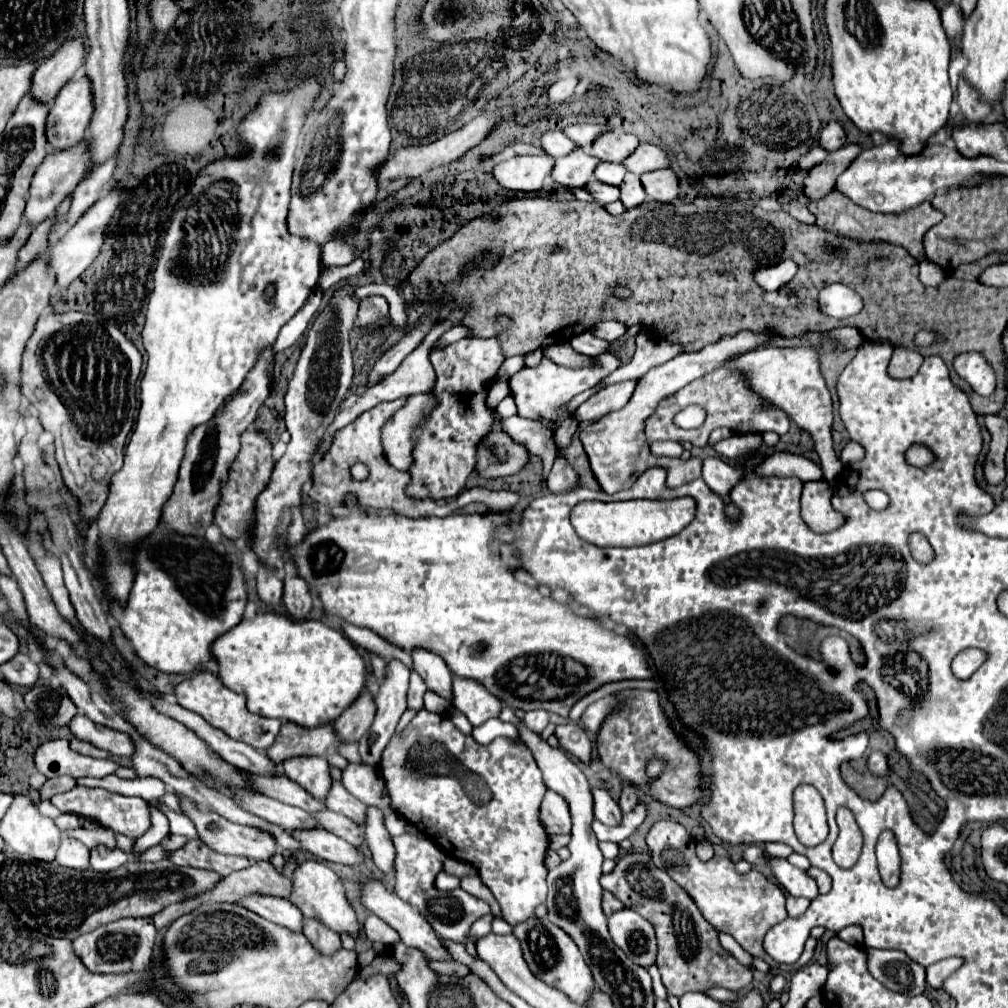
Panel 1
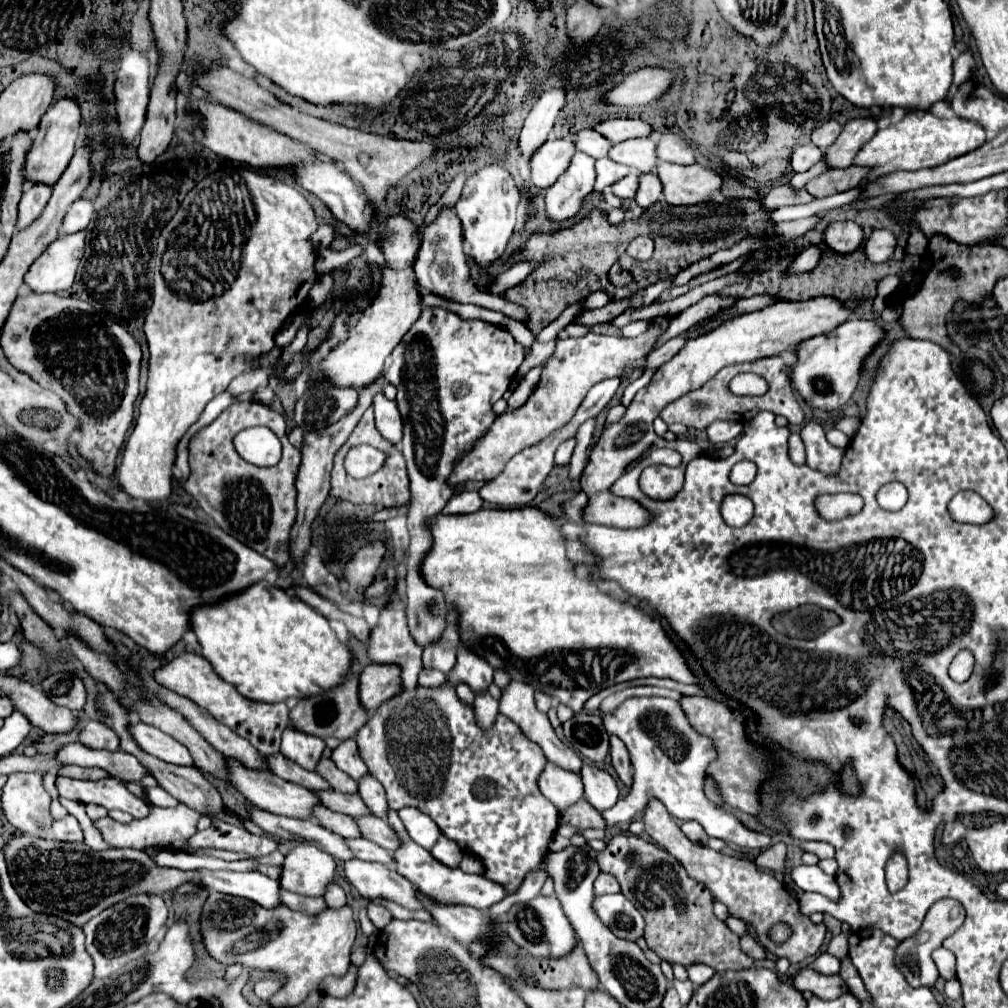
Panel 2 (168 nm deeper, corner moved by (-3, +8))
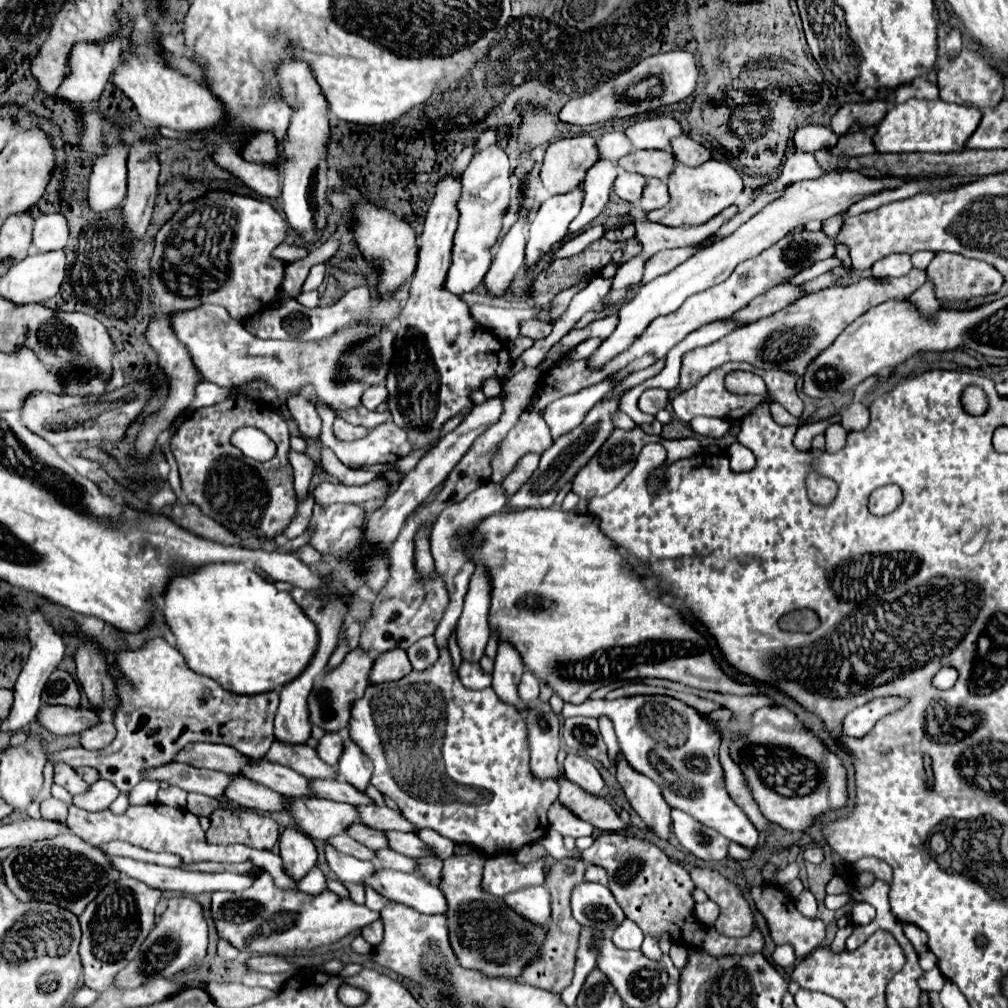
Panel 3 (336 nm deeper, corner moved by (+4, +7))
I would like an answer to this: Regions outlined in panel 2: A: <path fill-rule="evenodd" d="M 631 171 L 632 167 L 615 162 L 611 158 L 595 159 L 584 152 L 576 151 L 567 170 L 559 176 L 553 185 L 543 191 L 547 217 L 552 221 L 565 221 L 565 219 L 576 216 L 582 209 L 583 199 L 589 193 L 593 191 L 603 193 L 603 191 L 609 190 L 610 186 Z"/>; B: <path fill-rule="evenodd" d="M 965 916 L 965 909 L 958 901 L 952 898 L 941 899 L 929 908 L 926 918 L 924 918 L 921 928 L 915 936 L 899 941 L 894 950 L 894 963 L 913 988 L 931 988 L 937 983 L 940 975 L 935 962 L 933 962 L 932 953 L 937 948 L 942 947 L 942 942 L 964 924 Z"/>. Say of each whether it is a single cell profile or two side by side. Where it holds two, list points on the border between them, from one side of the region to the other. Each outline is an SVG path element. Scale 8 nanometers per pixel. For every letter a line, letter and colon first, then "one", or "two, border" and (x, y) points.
A: two, border (596, 159), (593, 165), (595, 172), (594, 190)
B: one

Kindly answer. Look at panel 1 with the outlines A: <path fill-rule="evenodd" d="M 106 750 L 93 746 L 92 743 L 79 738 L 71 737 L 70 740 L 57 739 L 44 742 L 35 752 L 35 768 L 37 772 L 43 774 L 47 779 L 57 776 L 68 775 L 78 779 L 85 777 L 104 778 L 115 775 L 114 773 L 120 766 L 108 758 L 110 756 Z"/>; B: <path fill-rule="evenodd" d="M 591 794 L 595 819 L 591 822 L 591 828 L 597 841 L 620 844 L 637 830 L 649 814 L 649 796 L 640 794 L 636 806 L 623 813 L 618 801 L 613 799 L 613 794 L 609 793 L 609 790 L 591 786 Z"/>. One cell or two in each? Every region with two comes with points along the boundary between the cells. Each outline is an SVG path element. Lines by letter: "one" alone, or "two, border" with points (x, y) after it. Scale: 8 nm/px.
A: two, border (69, 740), (68, 744), (79, 753), (108, 759)
B: two, border (623, 813), (616, 825), (607, 825), (595, 819)

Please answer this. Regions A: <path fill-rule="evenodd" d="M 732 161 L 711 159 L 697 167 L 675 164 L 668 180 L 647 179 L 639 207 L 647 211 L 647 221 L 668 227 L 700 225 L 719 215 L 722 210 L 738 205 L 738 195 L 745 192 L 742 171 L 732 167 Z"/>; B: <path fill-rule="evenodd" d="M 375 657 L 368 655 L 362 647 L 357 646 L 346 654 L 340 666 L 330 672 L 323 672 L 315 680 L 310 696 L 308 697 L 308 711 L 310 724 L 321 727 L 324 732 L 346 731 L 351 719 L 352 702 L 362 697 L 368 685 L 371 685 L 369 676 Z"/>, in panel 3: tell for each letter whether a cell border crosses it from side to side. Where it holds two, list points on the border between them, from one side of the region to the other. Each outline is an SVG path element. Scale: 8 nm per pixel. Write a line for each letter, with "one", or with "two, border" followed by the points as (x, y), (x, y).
A: two, border (666, 181), (668, 201), (664, 206), (647, 212)
B: one

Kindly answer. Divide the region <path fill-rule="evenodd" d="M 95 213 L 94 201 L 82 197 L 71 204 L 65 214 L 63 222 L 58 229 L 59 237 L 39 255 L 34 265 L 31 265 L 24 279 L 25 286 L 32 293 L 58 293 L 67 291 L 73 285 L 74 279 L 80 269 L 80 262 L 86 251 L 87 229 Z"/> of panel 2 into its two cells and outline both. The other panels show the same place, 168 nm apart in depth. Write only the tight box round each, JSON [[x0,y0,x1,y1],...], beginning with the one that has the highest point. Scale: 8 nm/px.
[[58,197,95,235],[24,230,87,293]]

